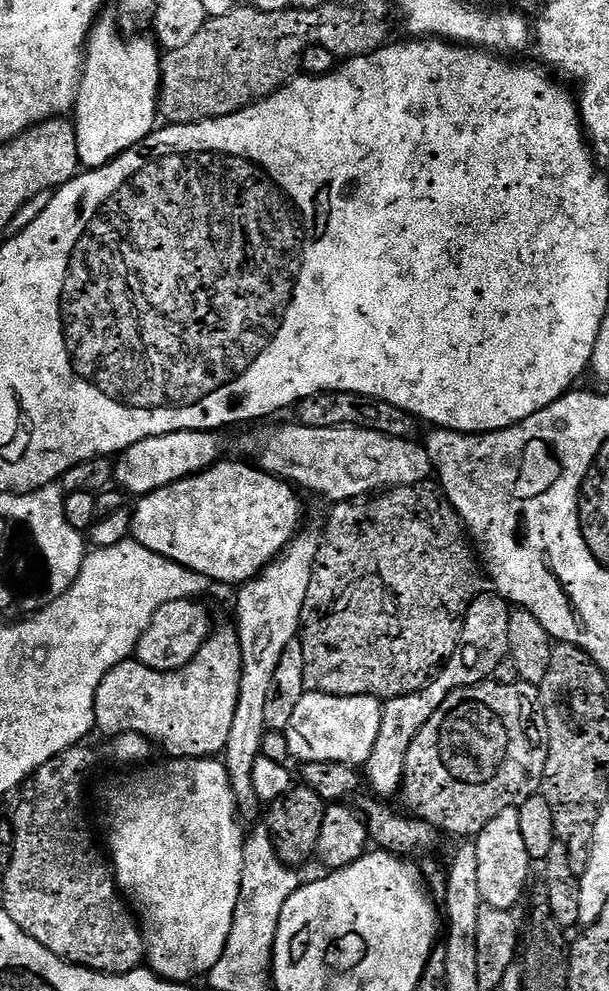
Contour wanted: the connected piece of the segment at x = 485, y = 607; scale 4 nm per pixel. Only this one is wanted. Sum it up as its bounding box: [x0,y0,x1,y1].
[362,594,510,798]

